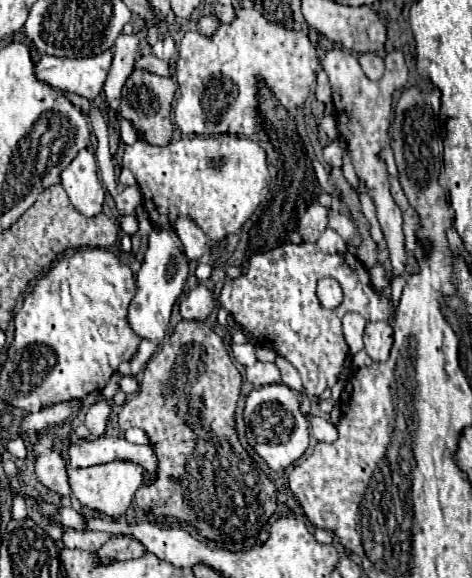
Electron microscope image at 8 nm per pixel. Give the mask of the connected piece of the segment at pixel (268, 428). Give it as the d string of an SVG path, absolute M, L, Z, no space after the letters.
M269 385L253 389L245 403L245 423L249 445L265 459L265 463L275 469L287 469L297 461L309 445L309 421L299 411L299 399L287 385Z

